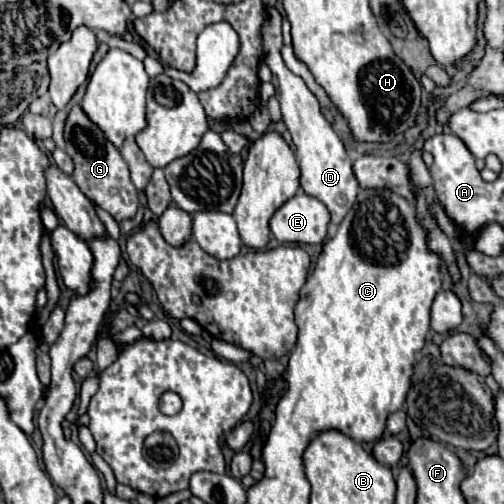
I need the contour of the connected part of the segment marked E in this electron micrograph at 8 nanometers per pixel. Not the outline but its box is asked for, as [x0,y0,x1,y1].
[270,193,330,243]

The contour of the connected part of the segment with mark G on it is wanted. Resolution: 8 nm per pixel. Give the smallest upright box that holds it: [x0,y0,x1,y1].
[64,107,138,223]

